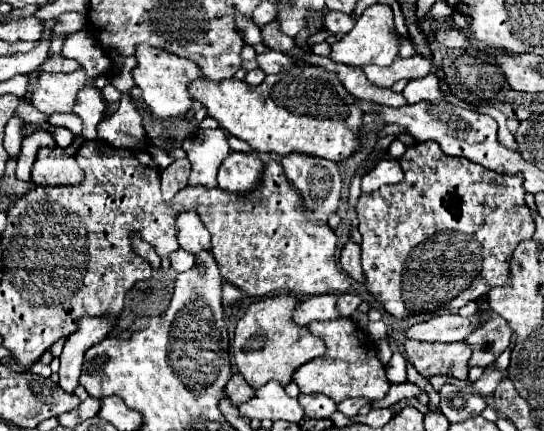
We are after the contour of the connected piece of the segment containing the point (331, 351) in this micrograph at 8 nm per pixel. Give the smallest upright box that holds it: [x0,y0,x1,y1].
[294,317,390,403]

